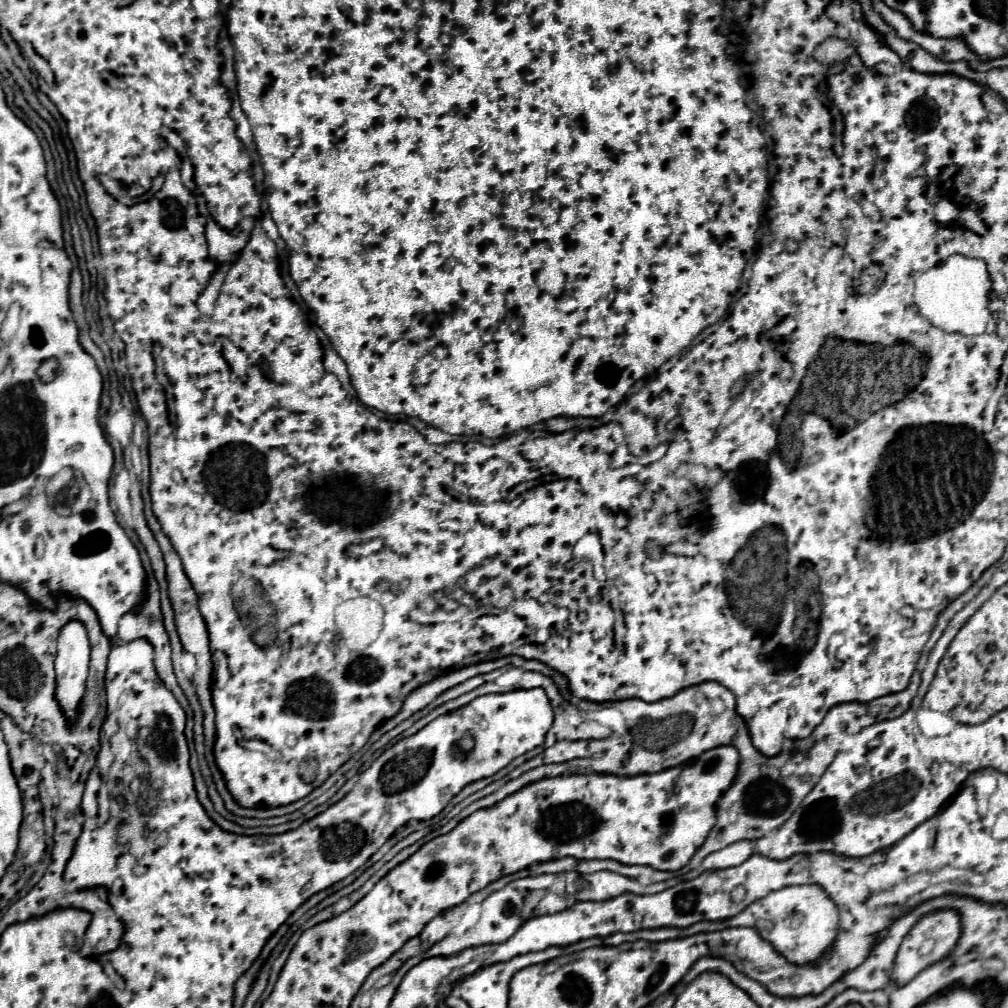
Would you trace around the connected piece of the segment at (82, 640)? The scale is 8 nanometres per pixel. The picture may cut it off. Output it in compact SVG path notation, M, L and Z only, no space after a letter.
M68 621L58 635L58 653L56 653L56 699L60 701L66 717L74 719L78 715L80 701L86 691L88 677L88 657L90 643L80 621Z

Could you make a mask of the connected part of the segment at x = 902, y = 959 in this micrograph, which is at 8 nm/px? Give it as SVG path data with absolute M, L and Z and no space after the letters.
M938 909L938 911L924 915L918 921L918 925L914 925L910 929L910 933L904 937L904 941L898 949L890 985L906 985L910 979L914 979L924 969L924 965L932 965L932 963L938 963L944 957L948 957L952 953L952 949L956 947L960 933L962 933L962 917L956 909Z

